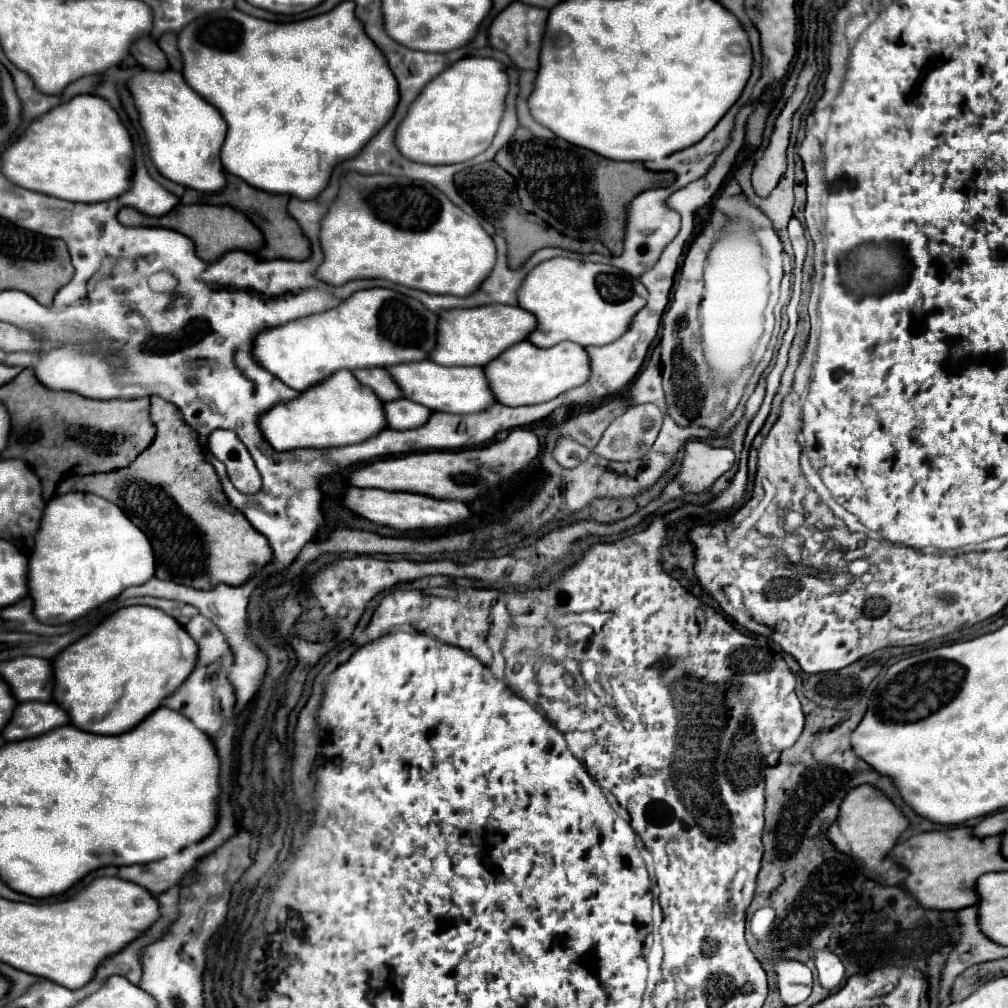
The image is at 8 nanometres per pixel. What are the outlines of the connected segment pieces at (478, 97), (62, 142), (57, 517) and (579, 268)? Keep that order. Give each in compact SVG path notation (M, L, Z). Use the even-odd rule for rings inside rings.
M467 56L457 60L449 70L441 72L425 90L417 96L417 102L409 106L409 114L403 118L397 128L397 148L401 154L419 164L457 164L467 162L469 158L485 152L499 128L499 122L505 112L505 98L509 94L509 74L507 66L495 58Z
M83 94L75 96L67 104L57 106L57 110L51 110L49 114L45 114L45 118L33 122L27 132L5 150L1 158L1 172L21 188L55 196L67 202L109 202L125 194L133 184L133 152L135 148L131 134L127 132L111 104L101 96Z
M63 494L47 502L45 520L41 520L41 530L37 532L37 542L29 558L29 590L35 600L35 616L43 624L67 624L101 604L117 598L125 588L149 582L155 576L155 558L149 538L125 518L119 506L105 502L105 498L95 494Z
M553 258L535 266L519 290L519 306L533 312L539 328L531 342L539 348L551 348L563 340L581 346L605 346L629 330L633 316L647 304L647 288L633 276L609 266L581 262L573 258Z

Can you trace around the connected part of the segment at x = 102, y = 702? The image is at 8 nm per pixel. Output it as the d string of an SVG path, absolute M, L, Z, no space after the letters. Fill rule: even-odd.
M127 606L105 618L91 634L67 646L55 660L57 674L55 702L69 714L71 724L93 734L123 734L153 714L161 702L171 696L193 672L197 662L197 644L183 626L153 606Z

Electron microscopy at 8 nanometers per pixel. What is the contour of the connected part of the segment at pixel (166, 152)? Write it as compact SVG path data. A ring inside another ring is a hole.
M143 70L129 80L129 90L141 116L149 156L157 170L165 178L199 192L223 190L227 178L221 164L221 146L225 142L227 126L219 110L189 88L183 74L175 70L165 70L165 74Z

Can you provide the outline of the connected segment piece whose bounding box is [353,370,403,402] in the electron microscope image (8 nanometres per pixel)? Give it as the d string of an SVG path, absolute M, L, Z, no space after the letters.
M353 370L353 374L355 374L355 378L359 382L363 382L369 388L373 388L375 394L383 402L391 402L391 400L403 398L401 388L397 386L397 382L393 380L393 376L387 370Z

